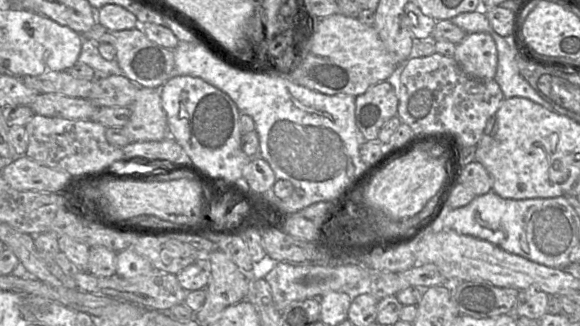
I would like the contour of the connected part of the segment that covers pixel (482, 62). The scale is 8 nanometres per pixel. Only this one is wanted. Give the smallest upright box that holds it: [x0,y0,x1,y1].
[453,33,498,80]

